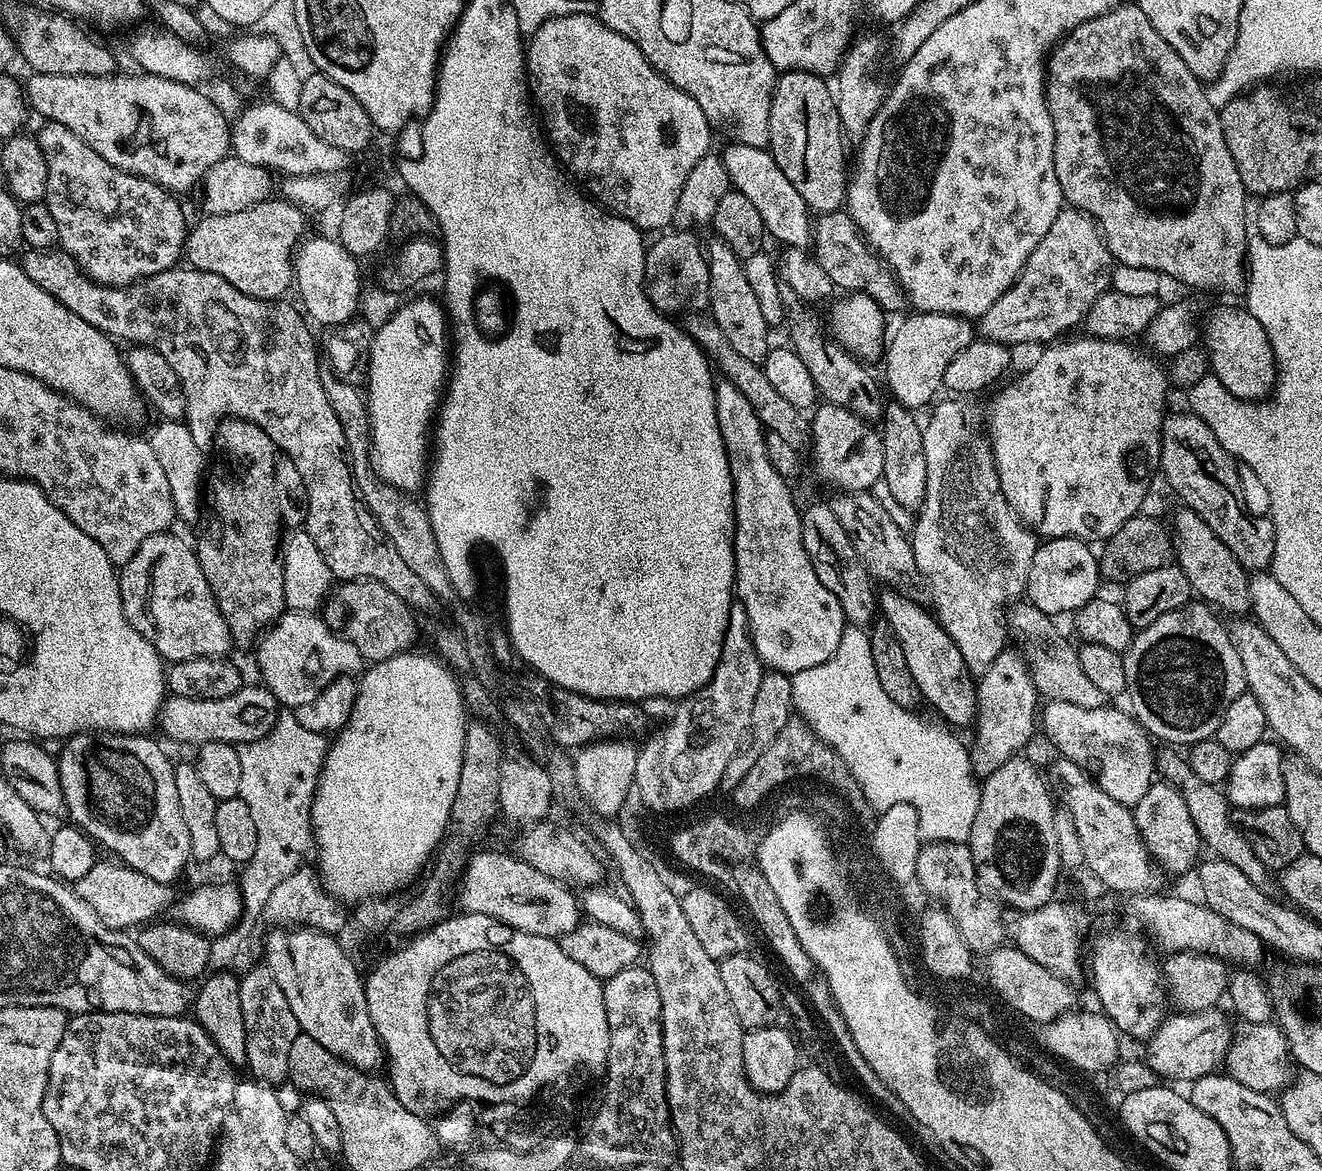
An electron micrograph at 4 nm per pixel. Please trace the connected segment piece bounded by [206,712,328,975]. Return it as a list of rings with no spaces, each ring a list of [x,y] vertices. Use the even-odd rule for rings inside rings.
[[[289,712],[281,713],[277,717],[275,726],[261,739],[239,745],[237,749],[241,763],[239,797],[246,802],[253,817],[254,826],[257,827],[257,849],[253,857],[243,865],[240,880],[238,879],[240,896],[243,898],[243,910],[239,919],[230,931],[211,939],[210,953],[207,959],[207,975],[224,972],[234,966],[232,964],[235,962],[242,945],[251,936],[257,924],[258,926],[260,924],[271,891],[283,879],[288,878],[294,870],[302,866],[302,858],[307,848],[309,851],[313,841],[311,829],[312,798],[316,790],[317,779],[320,777],[321,766],[324,764],[327,745],[327,737],[323,733],[306,730]]]

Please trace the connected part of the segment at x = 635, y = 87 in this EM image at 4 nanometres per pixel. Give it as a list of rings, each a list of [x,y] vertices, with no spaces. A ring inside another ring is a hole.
[[[583,12],[550,18],[539,30],[531,33],[526,44],[526,72],[530,77],[531,99],[534,101],[539,115],[540,112],[544,115],[545,125],[543,124],[543,127],[546,129],[551,151],[557,161],[566,169],[567,175],[577,185],[583,186],[589,197],[599,201],[607,211],[624,220],[629,220],[635,228],[641,230],[647,230],[647,228],[667,229],[672,224],[674,206],[678,206],[678,194],[682,194],[682,186],[686,182],[690,170],[694,170],[696,163],[710,152],[708,143],[711,142],[712,136],[714,137],[714,132],[708,126],[706,114],[702,114],[702,106],[698,106],[698,102],[694,98],[690,98],[690,94],[686,94],[680,88],[675,88],[667,78],[661,76],[645,60],[642,50],[638,50],[638,46],[634,46],[634,42],[630,42],[630,38],[610,30],[595,15]]]

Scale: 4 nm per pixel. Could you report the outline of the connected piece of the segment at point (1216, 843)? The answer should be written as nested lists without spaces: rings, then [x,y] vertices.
[[[1164,750],[1168,752],[1160,752],[1156,758],[1156,772],[1159,773],[1167,783],[1173,784],[1182,794],[1182,798],[1186,798],[1186,810],[1190,810],[1190,818],[1194,818],[1194,826],[1198,826],[1198,834],[1202,841],[1203,847],[1208,848],[1213,857],[1225,860],[1235,867],[1242,870],[1247,878],[1256,887],[1267,889],[1268,876],[1270,870],[1258,858],[1258,854],[1254,854],[1254,850],[1250,846],[1248,837],[1236,827],[1236,821],[1233,813],[1230,811],[1228,797],[1217,785],[1210,782],[1202,782],[1202,778],[1198,778],[1198,774],[1194,774],[1194,770],[1190,770],[1187,759],[1183,755],[1180,756],[1179,751]]]

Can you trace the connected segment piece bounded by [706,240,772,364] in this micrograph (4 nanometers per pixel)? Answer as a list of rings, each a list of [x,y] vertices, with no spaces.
[[[719,240],[706,248],[709,265],[709,311],[722,332],[727,347],[732,348],[755,364],[763,363],[772,342],[768,340],[770,327],[762,314],[761,302],[746,280],[743,263]]]

